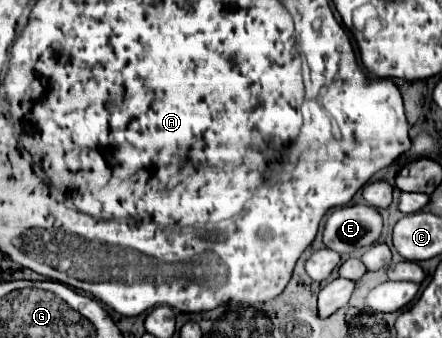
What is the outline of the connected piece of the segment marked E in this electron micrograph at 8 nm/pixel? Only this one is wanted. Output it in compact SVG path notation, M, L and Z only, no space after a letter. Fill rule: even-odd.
M346 205L334 209L324 223L324 245L336 253L352 253L380 237L382 217L368 205Z

